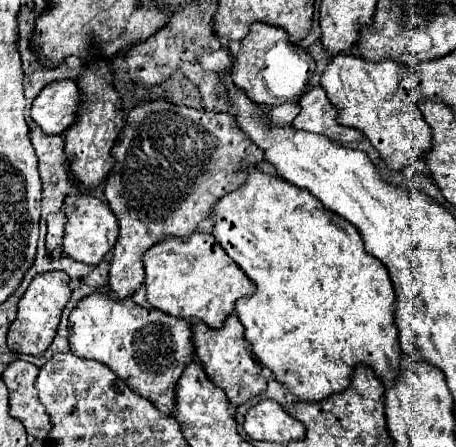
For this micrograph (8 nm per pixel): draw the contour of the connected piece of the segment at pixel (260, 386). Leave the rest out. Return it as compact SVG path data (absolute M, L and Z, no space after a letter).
M231 314L223 322L221 328L209 328L201 320L193 320L191 328L193 328L195 352L201 360L205 374L209 376L209 380L213 384L217 384L219 388L225 390L229 402L233 402L237 406L237 404L247 402L265 390L267 380L261 376L261 364L253 358L251 348L249 348L247 340L243 338L243 324L239 322L237 316Z

